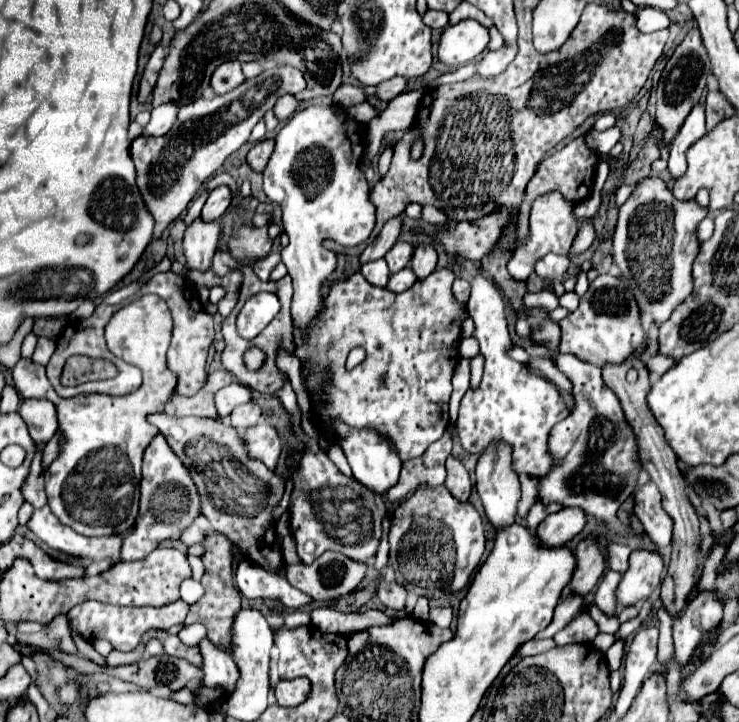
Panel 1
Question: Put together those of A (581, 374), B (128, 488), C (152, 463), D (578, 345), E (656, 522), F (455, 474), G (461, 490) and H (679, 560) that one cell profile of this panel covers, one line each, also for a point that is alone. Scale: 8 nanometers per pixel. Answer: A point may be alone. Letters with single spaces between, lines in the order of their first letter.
A
B
C
D
E
F G
H

